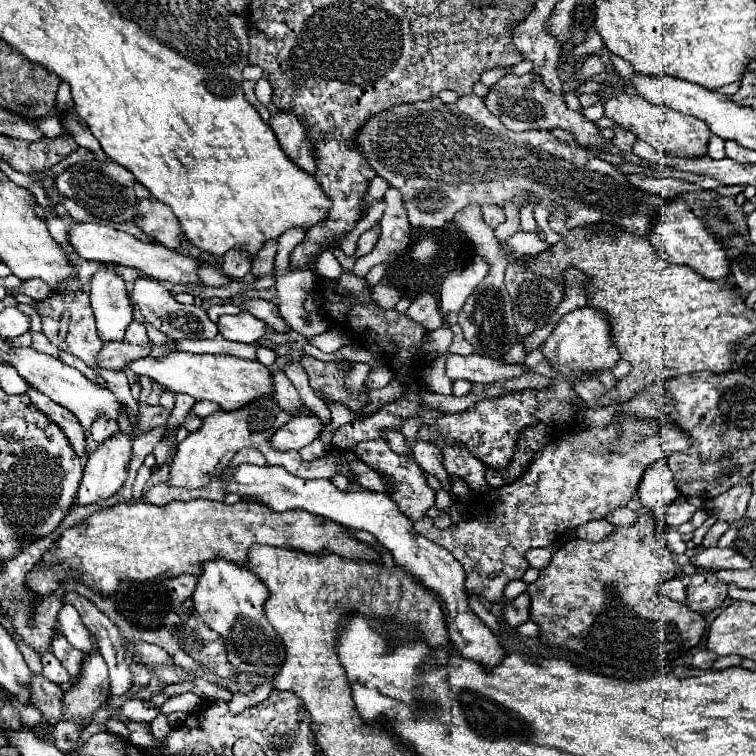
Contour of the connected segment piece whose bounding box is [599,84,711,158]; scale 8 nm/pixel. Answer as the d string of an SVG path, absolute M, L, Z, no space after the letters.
M607 84L599 94L613 94L613 92L615 92L615 96L609 96L605 100L605 116L607 118L611 118L619 126L627 128L639 140L647 142L649 146L663 152L665 156L689 156L689 158L705 156L711 132L703 120L697 120L695 116L685 116L667 106L649 104L645 98L631 96L625 90L619 90L615 84Z

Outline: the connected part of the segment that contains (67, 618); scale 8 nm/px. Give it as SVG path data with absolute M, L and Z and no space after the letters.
M63 604L63 608L59 610L57 622L61 626L63 636L69 640L69 644L81 652L85 652L85 648L89 648L89 632L83 626L77 610L71 604Z

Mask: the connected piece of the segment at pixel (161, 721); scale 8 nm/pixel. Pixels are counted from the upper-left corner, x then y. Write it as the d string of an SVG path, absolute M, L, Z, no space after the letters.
M159 714L159 716L151 722L151 732L153 732L157 744L161 744L161 740L167 738L169 730L171 730L171 726L167 724L167 716L163 716L163 714Z

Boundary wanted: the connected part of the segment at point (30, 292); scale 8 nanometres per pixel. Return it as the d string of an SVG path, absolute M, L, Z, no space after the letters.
M27 280L27 282L23 282L19 288L9 290L9 294L17 294L17 292L27 294L27 296L31 296L33 300L39 302L39 300L45 300L45 298L49 296L49 286L45 286L43 280Z

